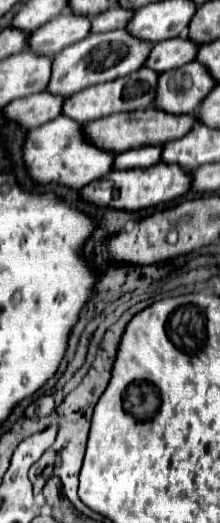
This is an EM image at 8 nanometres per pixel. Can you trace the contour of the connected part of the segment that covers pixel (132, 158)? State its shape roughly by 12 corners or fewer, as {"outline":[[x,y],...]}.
{"outline":[[140,146],[114,156],[112,170],[158,164],[160,146]]}

